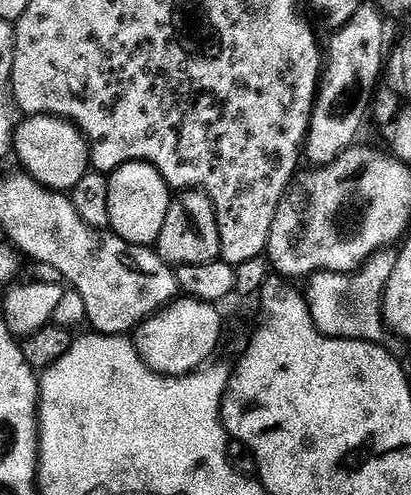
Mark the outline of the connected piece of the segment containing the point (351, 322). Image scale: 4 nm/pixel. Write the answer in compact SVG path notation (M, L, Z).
M319 273L313 276L314 299L312 295L312 314L314 323L322 335L331 339L360 339L363 341L382 341L388 335L388 328L382 310L383 288L377 282L361 283L353 274L335 275Z

